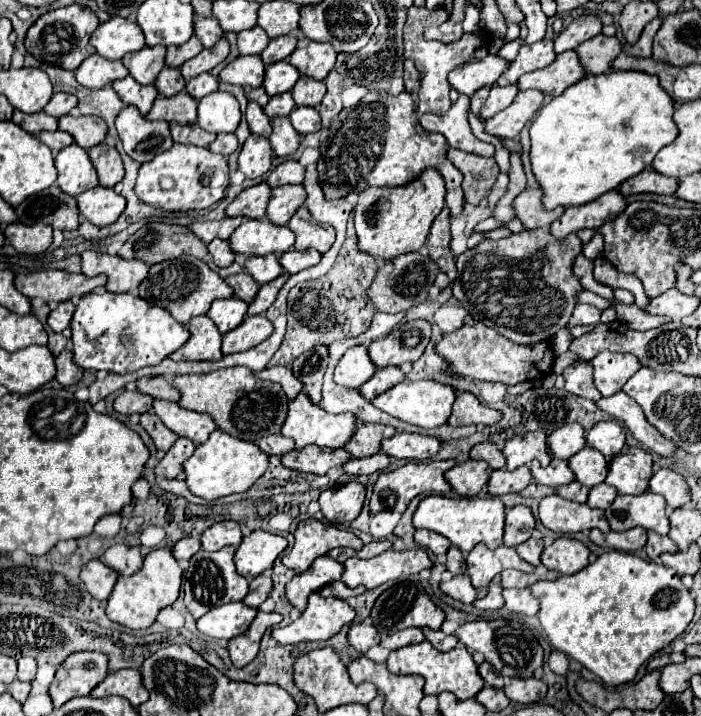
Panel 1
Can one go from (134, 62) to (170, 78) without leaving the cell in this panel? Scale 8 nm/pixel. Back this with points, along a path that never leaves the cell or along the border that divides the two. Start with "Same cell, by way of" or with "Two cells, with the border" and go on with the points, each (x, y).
Two cells, with the border (154, 84), (156, 82), (156, 79), (158, 78), (158, 75), (160, 74), (160, 71), (162, 71), (162, 69), (165, 66)

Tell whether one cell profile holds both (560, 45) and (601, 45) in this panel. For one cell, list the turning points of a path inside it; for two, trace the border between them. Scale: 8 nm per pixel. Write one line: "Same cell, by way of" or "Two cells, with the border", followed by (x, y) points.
Two cells, with the border (576, 50), (578, 45), (585, 43), (588, 39), (593, 39), (602, 32)

